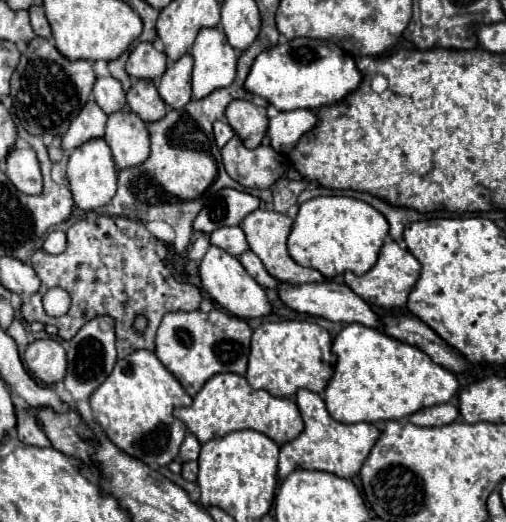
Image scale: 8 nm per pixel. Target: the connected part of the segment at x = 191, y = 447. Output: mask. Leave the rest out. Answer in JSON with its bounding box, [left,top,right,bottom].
[177,433,201,463]

